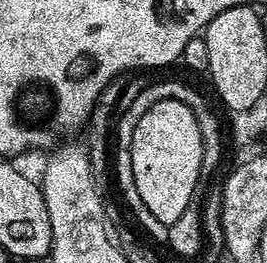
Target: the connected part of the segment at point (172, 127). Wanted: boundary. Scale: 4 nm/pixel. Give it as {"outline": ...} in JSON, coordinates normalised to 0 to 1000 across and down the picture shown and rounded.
{"outline":[[[663,384],[581,392],[513,460],[491,574],[498,684],[539,798],[637,863],[734,760],[730,715],[760,658],[760,517],[723,422]]]}

